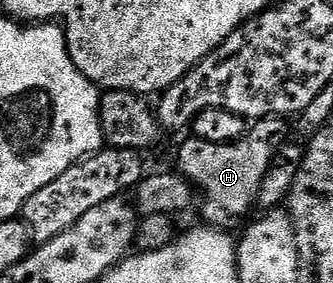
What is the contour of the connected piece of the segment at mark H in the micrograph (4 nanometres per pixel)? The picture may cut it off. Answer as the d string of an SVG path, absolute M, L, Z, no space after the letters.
M276 116L259 119L253 123L254 128L249 129L247 136L240 138L237 142L224 142L222 145L216 145L213 142L202 141L200 138L192 136L181 146L178 156L179 171L195 187L198 187L202 192L204 190L206 194L204 214L209 223L218 226L225 225L224 222L227 218L240 216L251 205L255 205L260 194L260 186L271 170L272 163L279 157L279 153L289 141L288 130L283 122L285 122L283 119Z

